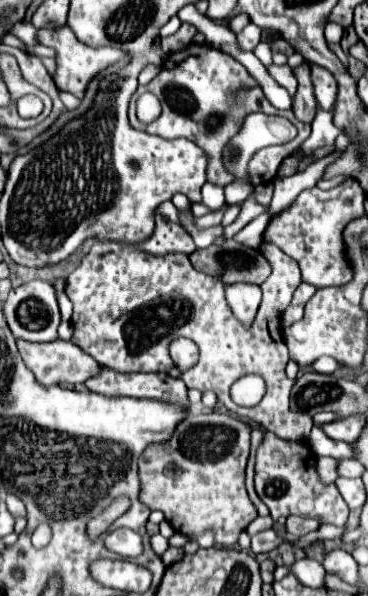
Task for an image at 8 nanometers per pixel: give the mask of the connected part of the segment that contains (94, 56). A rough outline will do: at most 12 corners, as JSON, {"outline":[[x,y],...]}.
{"outline":[[68,26],[40,30],[52,46],[60,90],[84,96],[92,76],[124,52],[82,44]]}

